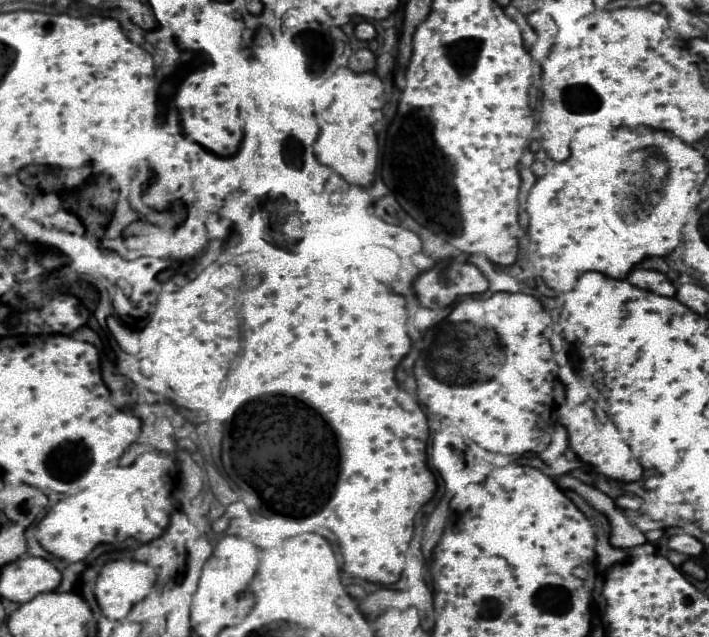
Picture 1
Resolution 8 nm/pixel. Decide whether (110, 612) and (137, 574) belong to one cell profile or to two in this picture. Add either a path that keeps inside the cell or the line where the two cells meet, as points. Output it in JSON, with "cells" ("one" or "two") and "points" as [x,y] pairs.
{"cells":"one","points":[[124,604]]}

